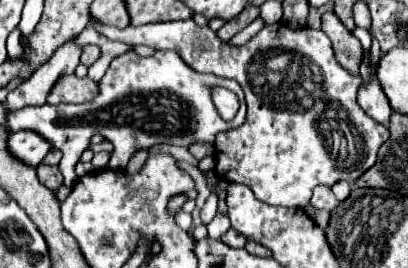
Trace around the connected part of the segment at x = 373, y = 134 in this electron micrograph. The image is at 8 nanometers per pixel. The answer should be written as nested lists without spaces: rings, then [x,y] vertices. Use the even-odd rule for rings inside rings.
[[[90,17],[90,25],[104,37],[112,39],[112,41],[122,41],[128,45],[136,45],[136,43],[144,43],[150,45],[154,49],[172,49],[176,53],[180,53],[180,57],[196,71],[200,73],[212,73],[224,79],[234,79],[240,83],[244,97],[246,97],[246,105],[248,105],[248,115],[246,121],[230,131],[224,131],[216,137],[216,173],[226,179],[226,181],[236,181],[236,183],[244,183],[248,185],[254,195],[268,203],[268,205],[282,205],[282,207],[304,207],[310,197],[312,197],[312,189],[316,185],[328,185],[332,187],[338,181],[356,181],[364,171],[368,171],[374,163],[376,163],[376,153],[380,149],[380,145],[384,141],[388,141],[390,131],[386,125],[376,123],[372,117],[368,117],[364,113],[364,109],[358,105],[356,101],[356,91],[362,83],[360,73],[352,75],[350,71],[346,71],[344,67],[340,67],[340,63],[334,57],[332,51],[332,43],[328,39],[328,35],[324,31],[316,31],[316,29],[292,29],[284,23],[276,23],[276,25],[268,25],[262,31],[258,31],[246,45],[242,47],[232,47],[226,41],[218,39],[218,35],[210,29],[210,27],[198,27],[192,19],[186,21],[168,21],[168,23],[150,23],[150,25],[140,25],[140,27],[132,27],[128,25],[126,29],[118,29],[112,25],[102,25],[96,23]],[[282,53],[292,53],[290,61],[311,61],[314,63],[314,71],[312,65],[308,71],[306,65],[288,65],[286,71],[276,71],[272,69],[274,65],[274,57],[282,55]],[[334,111],[346,111],[348,121],[358,129],[358,133],[362,135],[364,141],[364,155],[360,157],[356,169],[346,169],[344,161],[340,167],[340,155],[334,153],[332,149],[332,127],[330,123],[334,123]]]

